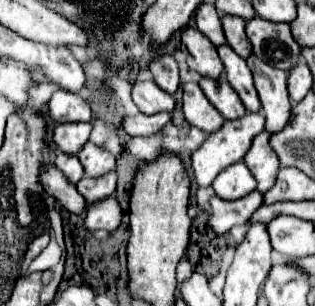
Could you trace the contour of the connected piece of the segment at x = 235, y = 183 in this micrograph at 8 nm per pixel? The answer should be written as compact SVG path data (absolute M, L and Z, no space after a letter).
M238 162L238 164L232 164L226 170L222 170L216 176L212 188L224 200L238 200L256 190L256 180L250 174L250 170L246 168L246 164Z

